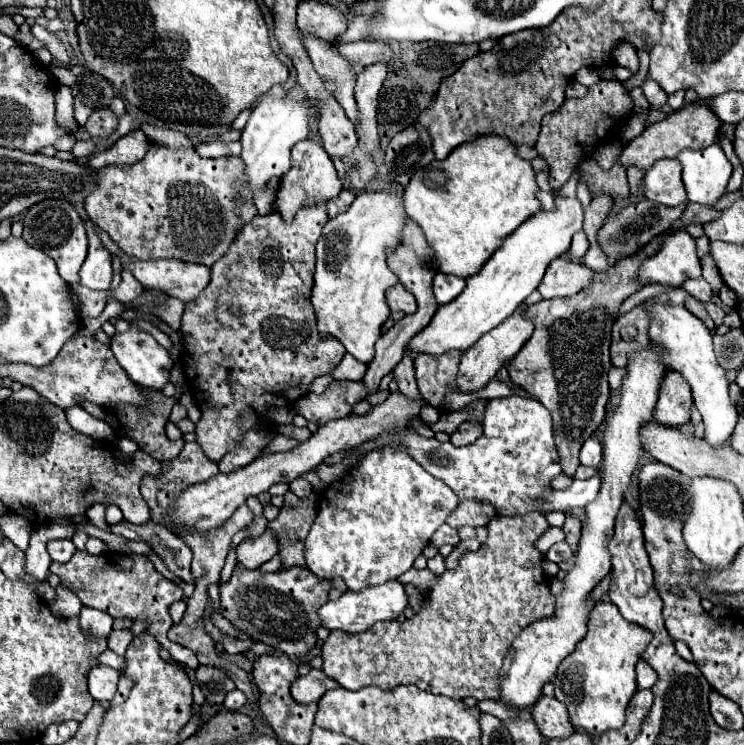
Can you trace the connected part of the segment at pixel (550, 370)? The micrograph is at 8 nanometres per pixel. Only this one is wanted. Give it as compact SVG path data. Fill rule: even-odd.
M657 236L657 240L641 248L637 256L613 264L607 272L593 272L593 284L589 284L585 292L577 292L577 296L571 298L541 300L525 308L525 318L533 322L535 330L519 354L507 362L507 372L517 386L535 396L551 412L555 444L567 476L575 474L583 442L599 428L605 416L605 404L609 400L607 372L611 368L611 326L619 306L639 290L637 266L645 256L653 256L653 252L661 248L663 238L665 236Z

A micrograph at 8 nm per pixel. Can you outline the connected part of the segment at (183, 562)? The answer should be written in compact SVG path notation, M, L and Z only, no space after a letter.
M121 520L119 524L109 526L109 532L123 536L127 540L143 540L151 544L155 554L165 562L165 566L175 576L179 576L183 582L195 584L193 574L191 574L191 550L183 544L181 538L169 532L169 528L155 524L155 522L135 526L135 524L129 524L127 520Z

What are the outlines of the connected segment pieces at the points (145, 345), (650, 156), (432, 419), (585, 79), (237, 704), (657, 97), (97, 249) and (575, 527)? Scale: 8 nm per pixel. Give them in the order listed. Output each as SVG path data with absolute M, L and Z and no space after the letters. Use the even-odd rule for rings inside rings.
M131 326L125 334L115 334L111 350L135 384L161 390L169 382L173 366L169 352L151 334L137 326Z
M697 100L693 104L685 104L681 110L669 114L665 120L647 126L637 138L633 138L629 144L625 144L623 152L619 156L619 162L625 168L637 166L641 170L647 170L653 166L653 162L661 160L661 158L675 158L685 148L711 146L713 142L717 142L717 128L719 126L721 126L719 118L701 100Z
M424 406L420 412L420 418L427 424L436 423L441 416L441 411L433 406Z
M583 67L576 72L574 79L582 85L589 87L597 83L600 80L600 76L596 70Z
M231 690L227 696L225 696L225 702L223 702L223 706L227 708L227 710L239 710L243 704L245 704L245 694L241 692L241 690Z
M647 78L641 88L643 88L643 94L651 108L661 108L667 104L667 94L661 88L657 88L657 82L653 82L651 78Z
M85 218L85 232L89 240L89 254L81 266L81 284L91 290L109 290L113 270L111 270L111 254L103 246L101 238L95 232L95 224Z
M567 516L565 524L563 524L563 532L565 532L565 542L571 546L573 552L577 552L577 544L581 538L581 522L573 516Z

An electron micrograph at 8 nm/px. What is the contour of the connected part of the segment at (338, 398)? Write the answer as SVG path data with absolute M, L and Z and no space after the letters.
M333 380L325 394L305 394L297 402L297 412L305 416L309 422L323 426L329 420L345 418L351 414L353 404L365 398L365 384L363 382L349 382L349 380Z

